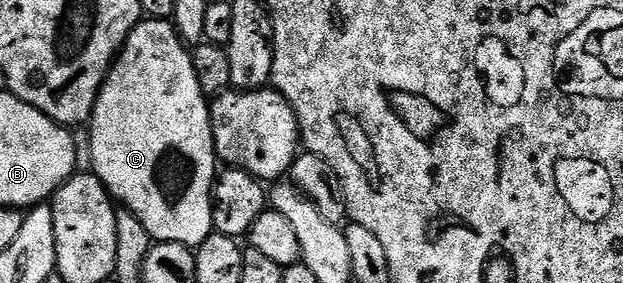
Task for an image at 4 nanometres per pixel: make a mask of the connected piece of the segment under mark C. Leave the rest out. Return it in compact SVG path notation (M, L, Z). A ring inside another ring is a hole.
M141 18L140 24L128 35L127 41L120 48L108 75L104 78L103 85L96 98L92 110L90 128L92 127L92 167L91 170L104 183L109 195L117 204L123 205L132 211L142 225L152 234L153 240L162 243L181 243L193 249L205 243L214 233L212 226L212 189L216 186L218 178L218 160L214 133L212 132L212 113L210 110L209 96L204 94L202 85L198 85L198 73L193 52L189 50L180 34L176 31L176 24L167 19Z

